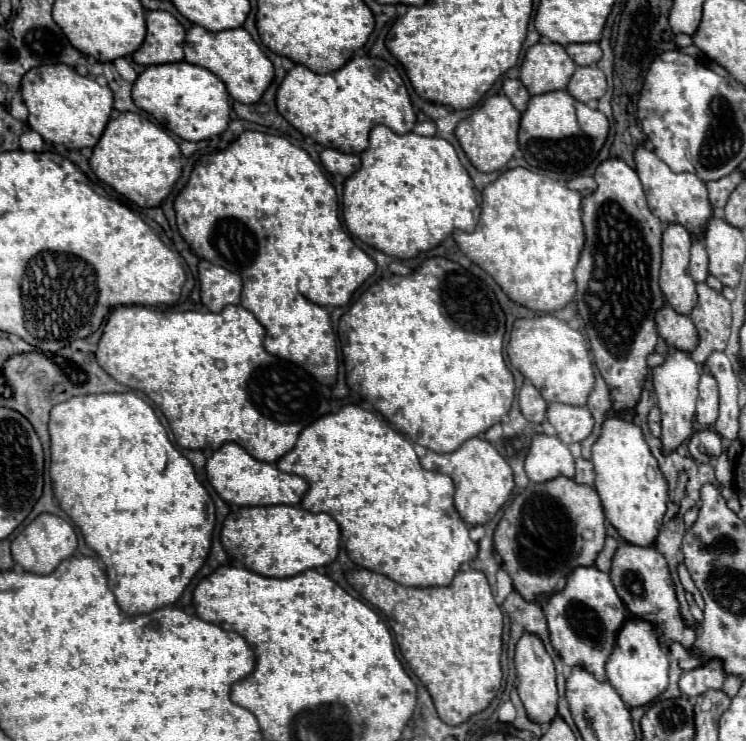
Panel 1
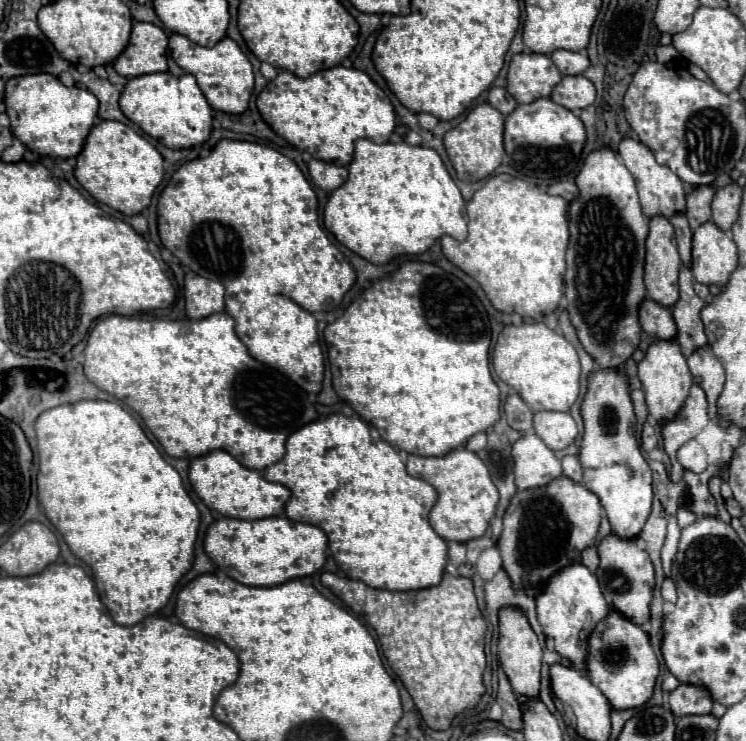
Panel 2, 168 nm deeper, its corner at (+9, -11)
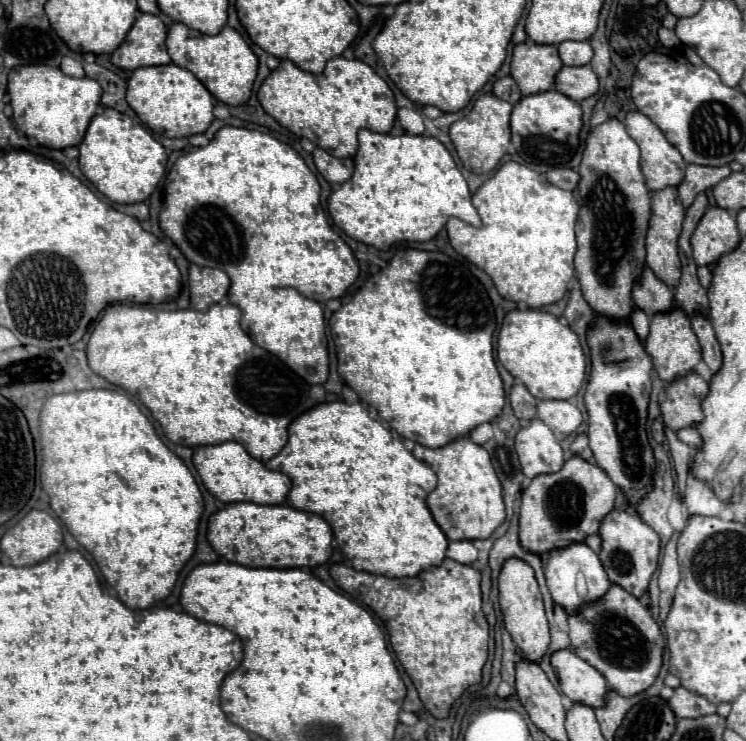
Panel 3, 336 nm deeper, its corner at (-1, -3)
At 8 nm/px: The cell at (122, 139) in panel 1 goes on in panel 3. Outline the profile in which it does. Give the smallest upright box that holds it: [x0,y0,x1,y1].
[78,108,168,204]

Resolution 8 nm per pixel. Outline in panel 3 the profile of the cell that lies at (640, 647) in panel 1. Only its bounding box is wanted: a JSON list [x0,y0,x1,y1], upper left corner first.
[568,586,664,696]

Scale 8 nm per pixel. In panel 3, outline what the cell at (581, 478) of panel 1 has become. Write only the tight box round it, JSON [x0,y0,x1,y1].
[570,434,594,462]

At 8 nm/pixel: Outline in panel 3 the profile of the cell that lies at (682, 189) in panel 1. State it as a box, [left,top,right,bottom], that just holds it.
[624,112,686,192]

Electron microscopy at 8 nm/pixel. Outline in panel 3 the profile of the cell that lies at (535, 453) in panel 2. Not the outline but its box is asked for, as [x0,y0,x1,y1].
[516,418,564,478]

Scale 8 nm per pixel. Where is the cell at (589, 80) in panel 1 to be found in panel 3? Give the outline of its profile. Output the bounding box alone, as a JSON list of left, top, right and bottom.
[554,66,598,102]

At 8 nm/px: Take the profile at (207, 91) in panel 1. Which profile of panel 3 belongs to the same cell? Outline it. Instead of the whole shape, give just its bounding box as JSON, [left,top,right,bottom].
[126,64,214,138]

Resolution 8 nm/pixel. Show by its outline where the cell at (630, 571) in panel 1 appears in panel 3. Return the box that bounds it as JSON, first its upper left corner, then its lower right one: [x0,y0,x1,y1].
[600,510,660,598]

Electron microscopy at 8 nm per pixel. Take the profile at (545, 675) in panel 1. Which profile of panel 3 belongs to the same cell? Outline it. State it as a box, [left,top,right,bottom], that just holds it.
[498,560,550,664]

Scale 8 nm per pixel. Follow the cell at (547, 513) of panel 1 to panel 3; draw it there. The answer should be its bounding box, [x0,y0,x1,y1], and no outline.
[518,456,616,556]

